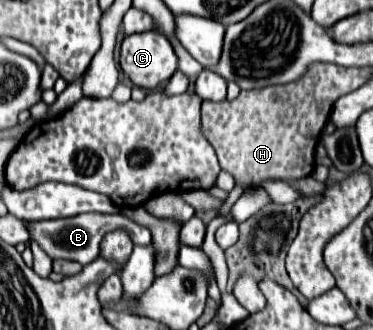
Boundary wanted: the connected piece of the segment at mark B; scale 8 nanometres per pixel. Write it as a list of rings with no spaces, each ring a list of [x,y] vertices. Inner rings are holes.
[[[83,213],[83,215],[75,215],[75,217],[67,217],[67,219],[53,219],[53,221],[29,223],[31,239],[35,239],[41,245],[41,249],[51,259],[69,259],[69,261],[75,261],[75,263],[81,263],[81,265],[89,265],[91,261],[95,261],[95,257],[99,255],[99,243],[101,243],[103,233],[115,231],[115,229],[127,231],[135,245],[149,245],[151,243],[149,229],[141,227],[139,223],[135,223],[133,219],[129,219],[123,213],[115,213],[115,215]]]

